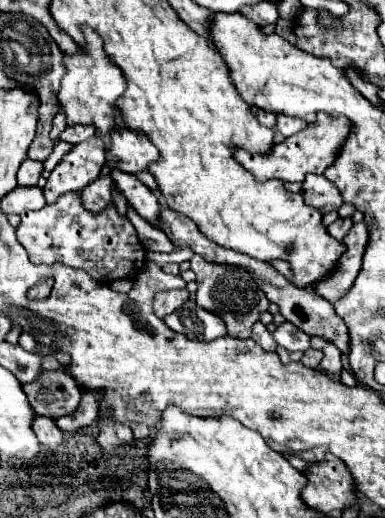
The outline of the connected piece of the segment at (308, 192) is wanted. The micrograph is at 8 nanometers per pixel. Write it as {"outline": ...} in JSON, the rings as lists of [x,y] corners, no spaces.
{"outline":[[[307,174],[301,194],[305,204],[317,208],[323,214],[339,210],[339,206],[343,204],[337,186],[329,182],[325,176],[317,176],[317,174]]]}

